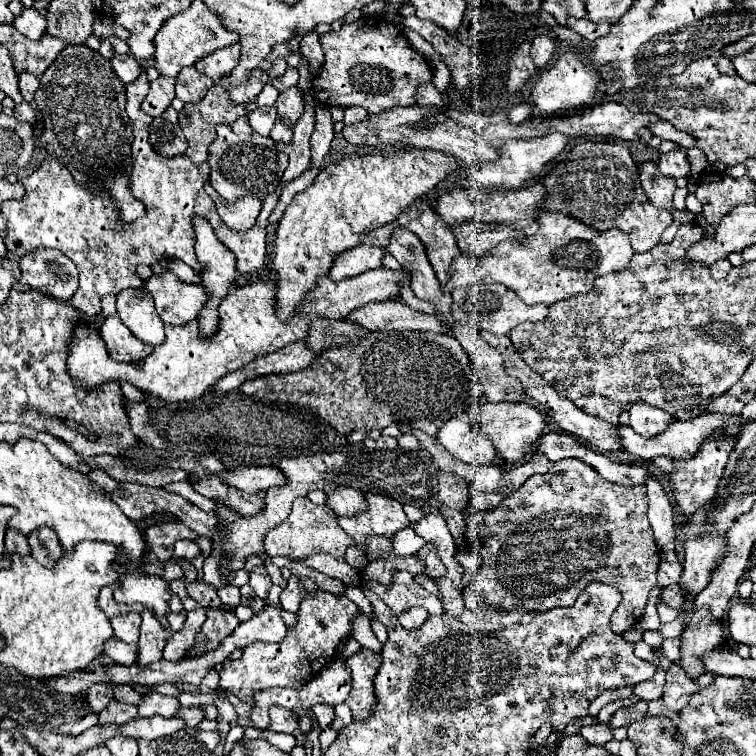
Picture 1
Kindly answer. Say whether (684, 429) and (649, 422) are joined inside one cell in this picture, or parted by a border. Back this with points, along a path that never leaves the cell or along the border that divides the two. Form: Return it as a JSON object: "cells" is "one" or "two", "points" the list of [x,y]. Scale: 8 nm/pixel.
{"cells":"two","points":[[630,425],[637,434],[644,437],[653,437],[663,432],[674,419]]}

